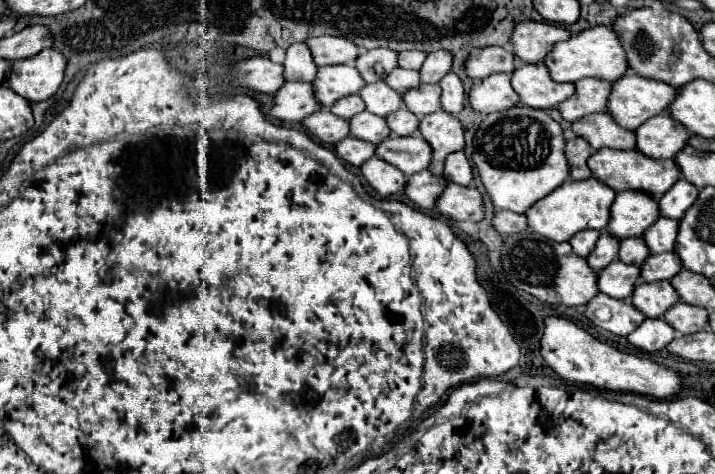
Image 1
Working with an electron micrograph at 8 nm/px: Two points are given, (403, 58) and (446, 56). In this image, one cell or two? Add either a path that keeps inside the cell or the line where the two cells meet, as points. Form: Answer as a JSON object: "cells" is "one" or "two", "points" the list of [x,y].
{"cells":"two","points":[[419,70],[420,67],[422,67],[422,65],[424,64],[427,54]]}

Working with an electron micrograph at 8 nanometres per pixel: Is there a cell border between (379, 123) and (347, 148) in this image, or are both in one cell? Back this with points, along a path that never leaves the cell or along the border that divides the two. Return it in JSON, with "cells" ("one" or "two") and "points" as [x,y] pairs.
{"cells":"two","points":[[350,136],[355,137],[356,139],[363,139],[364,141],[374,143],[374,145],[377,146]]}

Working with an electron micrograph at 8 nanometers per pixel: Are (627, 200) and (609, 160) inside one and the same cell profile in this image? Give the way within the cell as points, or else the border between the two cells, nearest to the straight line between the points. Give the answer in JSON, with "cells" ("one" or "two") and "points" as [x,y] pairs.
{"cells":"two","points":[[617,192],[625,190],[643,191],[643,194],[652,195],[654,199],[659,200]]}

